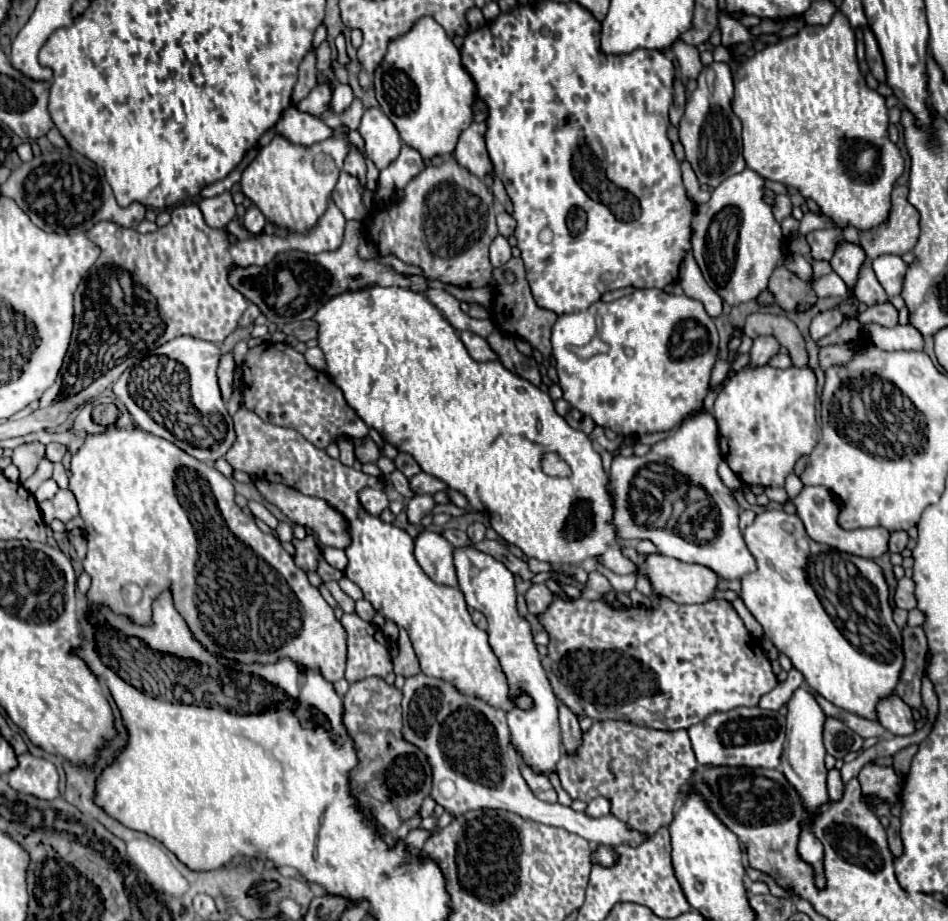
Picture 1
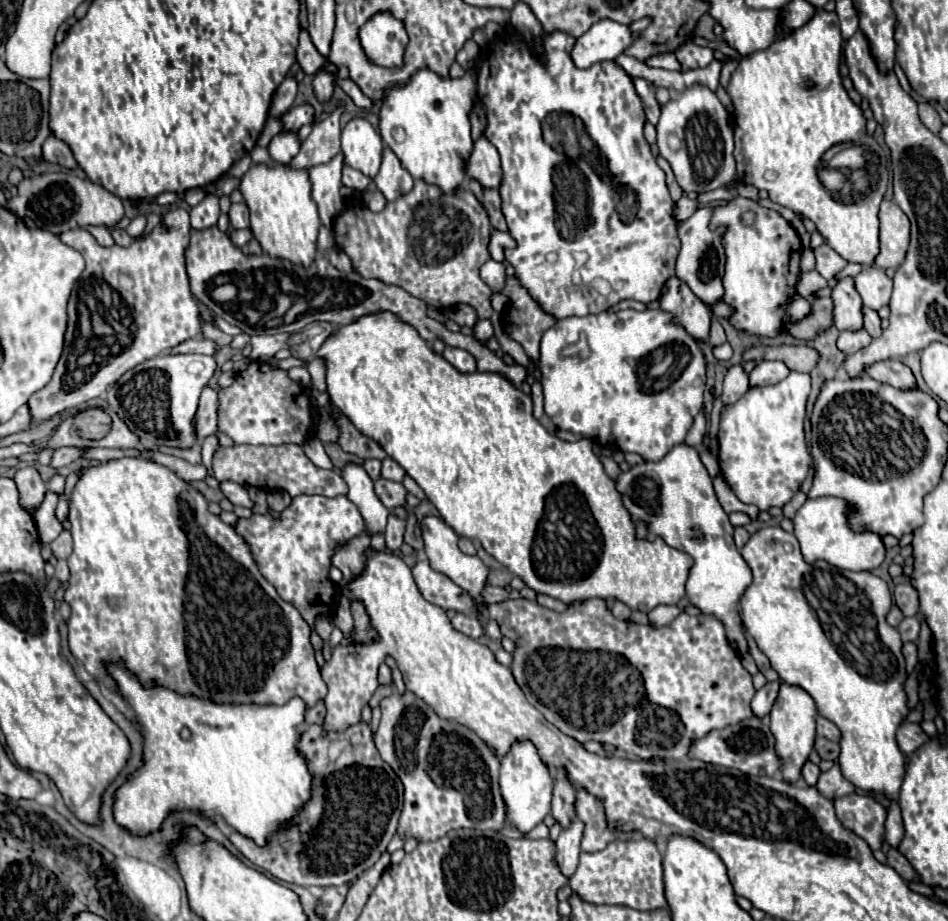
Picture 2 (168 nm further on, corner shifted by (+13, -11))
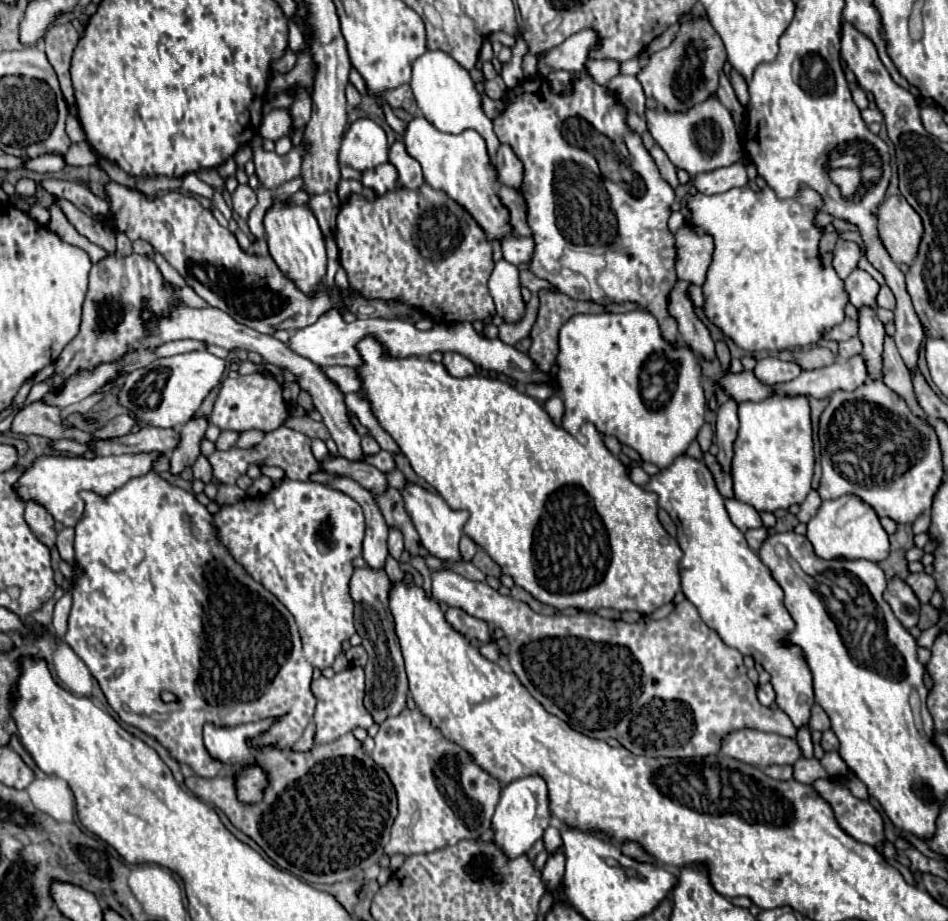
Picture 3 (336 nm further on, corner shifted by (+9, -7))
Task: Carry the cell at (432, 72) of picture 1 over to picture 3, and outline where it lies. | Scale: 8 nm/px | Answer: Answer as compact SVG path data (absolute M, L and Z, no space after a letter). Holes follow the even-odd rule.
M416 116L412 122L408 122L404 144L408 154L420 162L424 180L434 190L446 192L452 200L464 206L484 230L488 240L504 240L514 234L510 212L494 190L494 184L498 182L498 170L494 164L490 164L486 142L476 130L464 130L462 134L444 134L436 130L426 118Z

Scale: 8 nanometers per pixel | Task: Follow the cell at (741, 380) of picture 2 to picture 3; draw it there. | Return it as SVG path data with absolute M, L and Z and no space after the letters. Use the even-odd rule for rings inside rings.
M726 400L722 408L718 410L718 420L716 420L716 444L720 448L716 460L722 466L722 472L730 472L732 466L732 456L734 456L734 440L738 434L738 414L736 414L738 404L732 400Z

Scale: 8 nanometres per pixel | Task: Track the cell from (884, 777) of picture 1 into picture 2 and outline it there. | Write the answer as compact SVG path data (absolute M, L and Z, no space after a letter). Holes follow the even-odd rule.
M852 792L842 798L834 798L836 814L844 828L864 838L872 850L882 846L886 810L872 794Z

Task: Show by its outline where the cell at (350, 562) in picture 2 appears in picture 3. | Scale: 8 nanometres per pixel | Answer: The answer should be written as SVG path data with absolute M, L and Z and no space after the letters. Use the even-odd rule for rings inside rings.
M366 566L366 568L354 570L352 574L350 594L356 604L354 624L356 624L356 632L362 638L362 646L368 652L368 664L364 666L366 670L364 706L372 714L376 724L382 724L390 716L398 716L406 708L406 694L408 694L408 678L404 670L404 660L402 660L400 644L394 632L394 618L388 608L390 590L392 590L392 582L384 570L368 570Z

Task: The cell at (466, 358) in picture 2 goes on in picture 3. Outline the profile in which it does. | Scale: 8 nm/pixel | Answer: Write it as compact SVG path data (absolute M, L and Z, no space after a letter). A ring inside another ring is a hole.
M452 352L444 354L442 364L448 370L448 374L452 374L456 378L464 378L464 376L474 376L476 374L476 366L468 358L464 358L460 354L452 354Z

